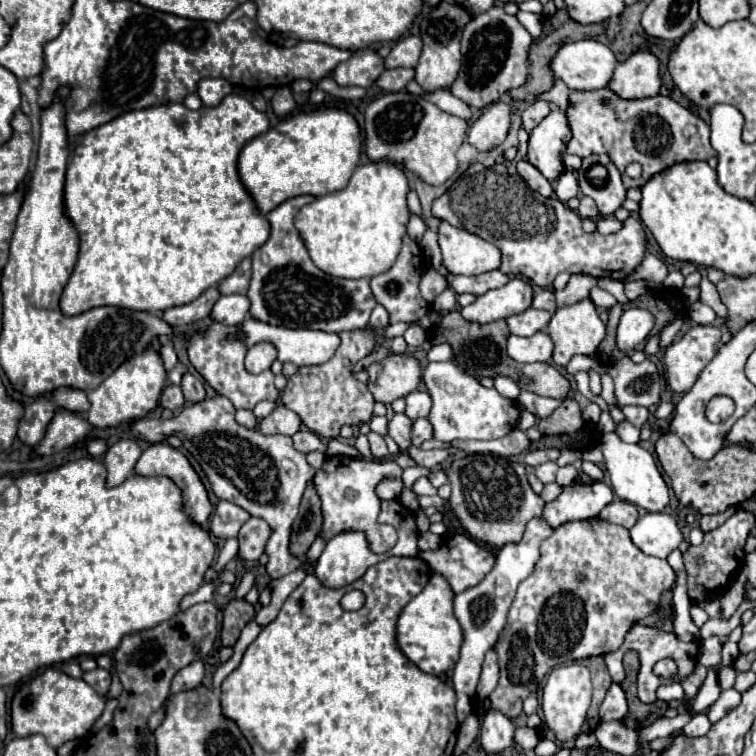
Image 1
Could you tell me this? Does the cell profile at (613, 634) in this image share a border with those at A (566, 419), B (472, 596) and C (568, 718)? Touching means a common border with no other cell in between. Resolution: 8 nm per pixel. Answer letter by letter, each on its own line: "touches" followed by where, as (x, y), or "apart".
A: apart
B: touches (519, 585)
C: touches (558, 665)

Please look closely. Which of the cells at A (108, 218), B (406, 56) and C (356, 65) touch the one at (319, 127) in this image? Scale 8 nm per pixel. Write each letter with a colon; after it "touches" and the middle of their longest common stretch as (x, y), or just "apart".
A: touches (239, 173)
B: apart
C: apart

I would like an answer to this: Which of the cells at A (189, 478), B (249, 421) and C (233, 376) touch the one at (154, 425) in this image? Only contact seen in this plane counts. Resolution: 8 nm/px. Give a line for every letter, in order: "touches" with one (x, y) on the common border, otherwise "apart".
A: touches (155, 442)
B: touches (242, 424)
C: touches (228, 399)

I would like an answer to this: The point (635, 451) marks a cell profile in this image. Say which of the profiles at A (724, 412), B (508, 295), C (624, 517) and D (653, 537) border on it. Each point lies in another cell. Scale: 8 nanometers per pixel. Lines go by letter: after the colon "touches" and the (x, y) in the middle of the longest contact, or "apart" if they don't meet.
A: apart
B: apart
C: touches (629, 502)
D: touches (654, 512)

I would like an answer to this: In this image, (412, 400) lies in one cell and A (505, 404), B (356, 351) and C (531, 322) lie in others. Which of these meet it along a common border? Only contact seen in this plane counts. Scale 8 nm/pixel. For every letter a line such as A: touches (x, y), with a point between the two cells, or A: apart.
A: touches (431, 400)
B: apart
C: apart

